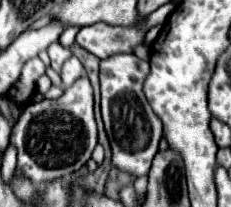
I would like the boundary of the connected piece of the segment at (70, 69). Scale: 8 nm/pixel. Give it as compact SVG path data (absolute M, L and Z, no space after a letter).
M72 56L70 60L64 62L60 76L62 76L62 84L64 84L64 86L72 86L78 78L84 76L84 66L82 66L82 62L80 62L76 56Z

